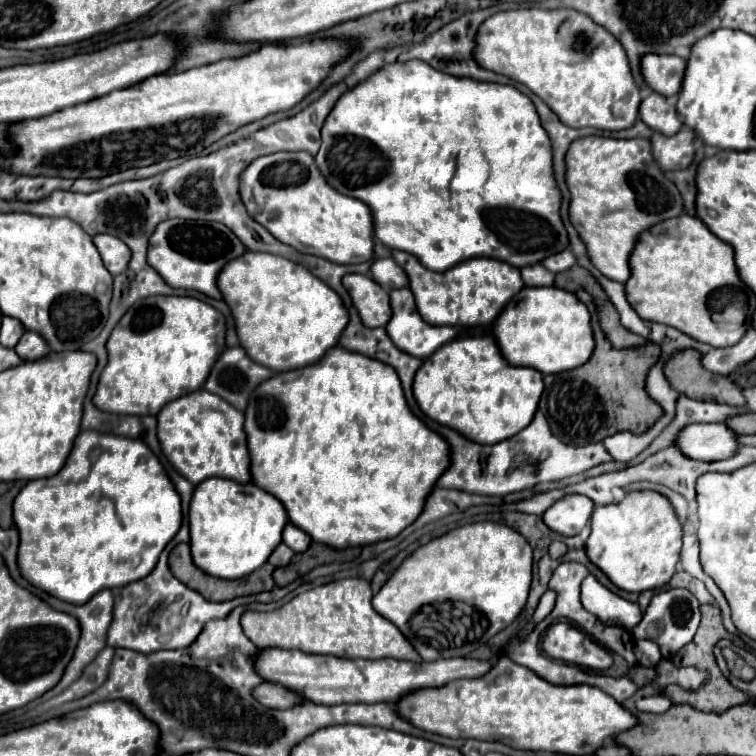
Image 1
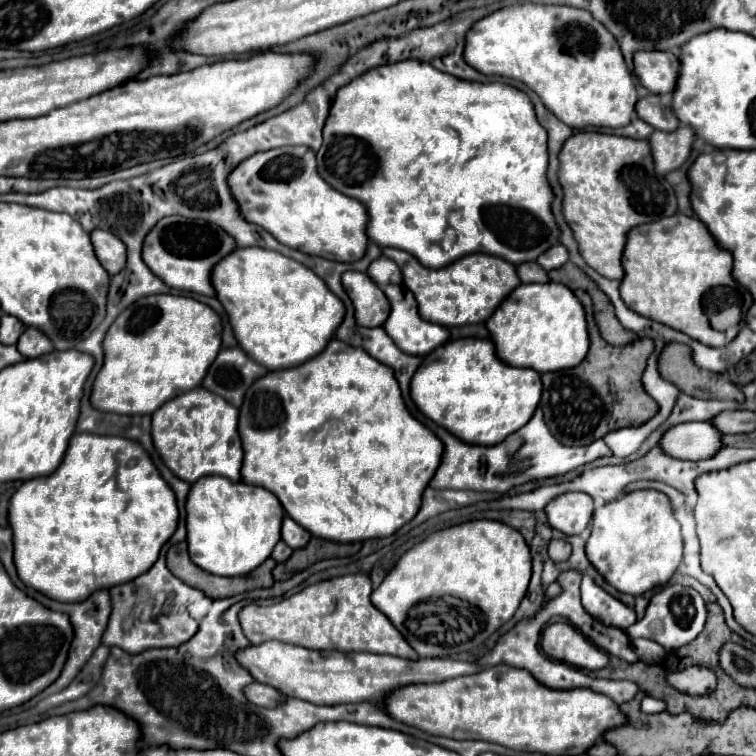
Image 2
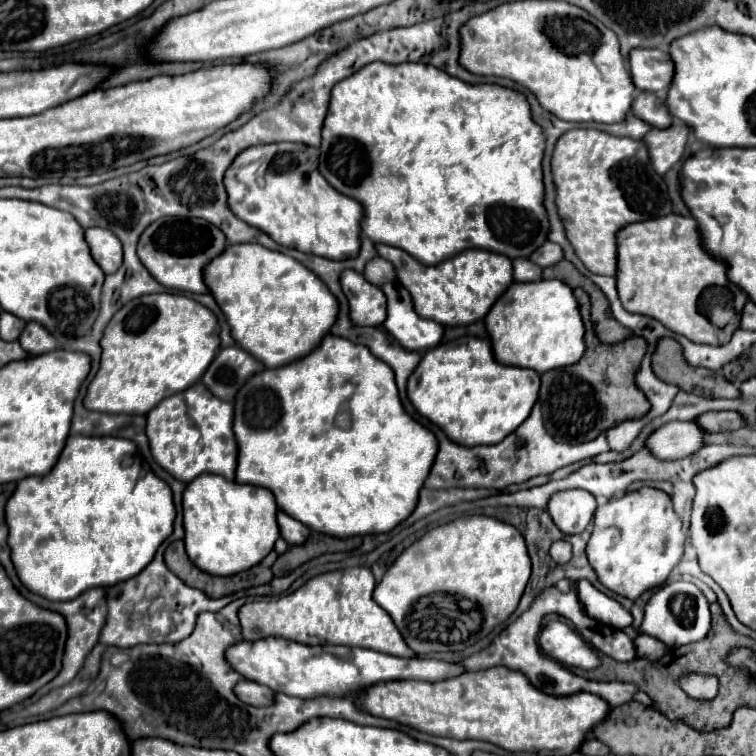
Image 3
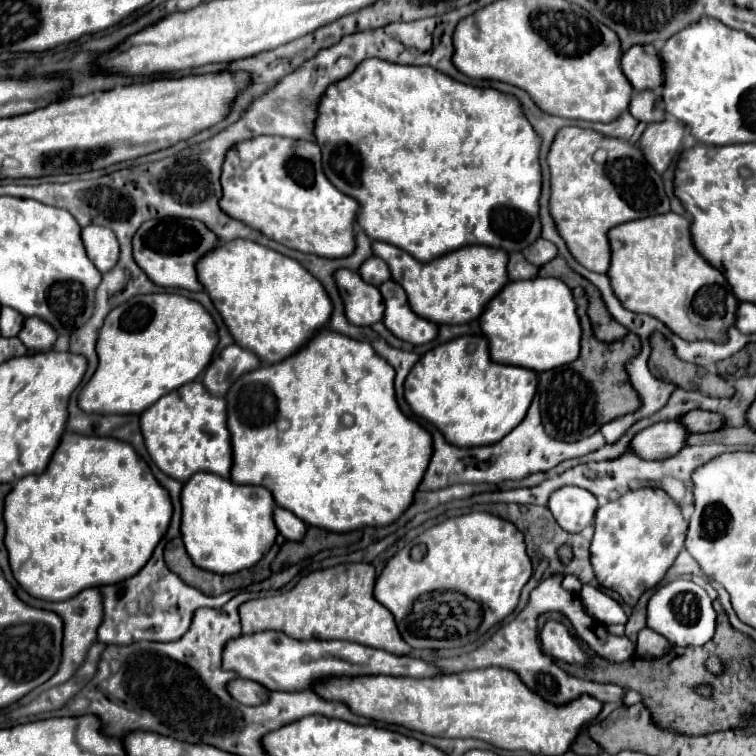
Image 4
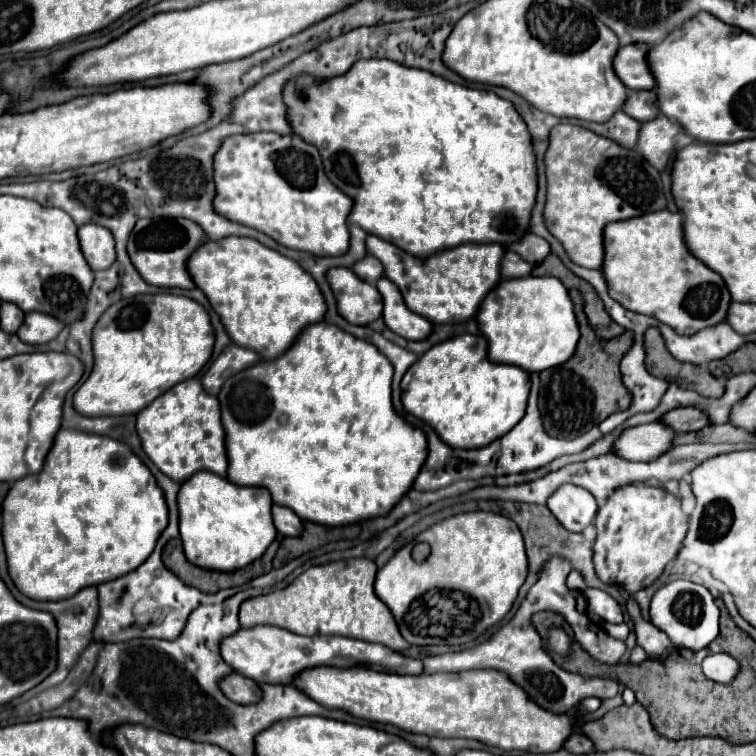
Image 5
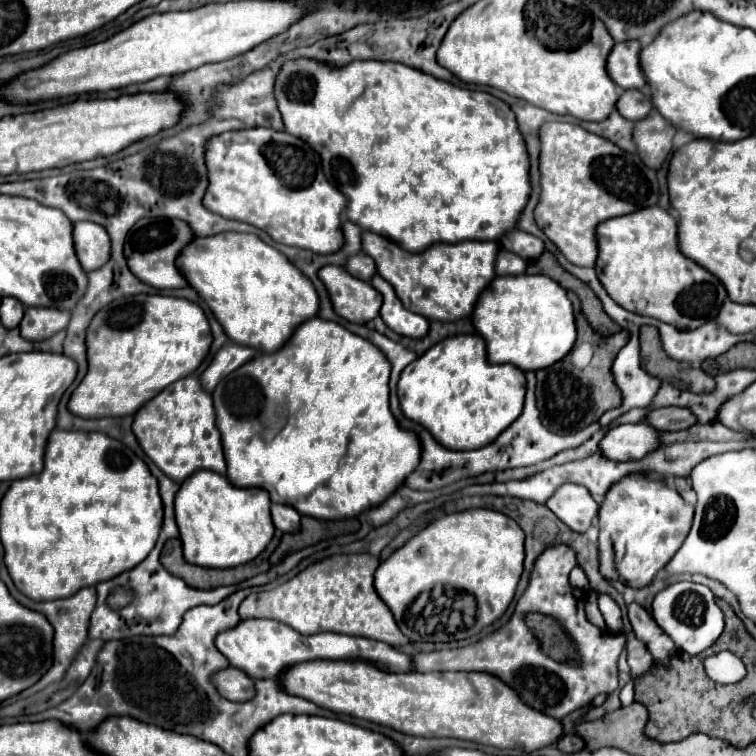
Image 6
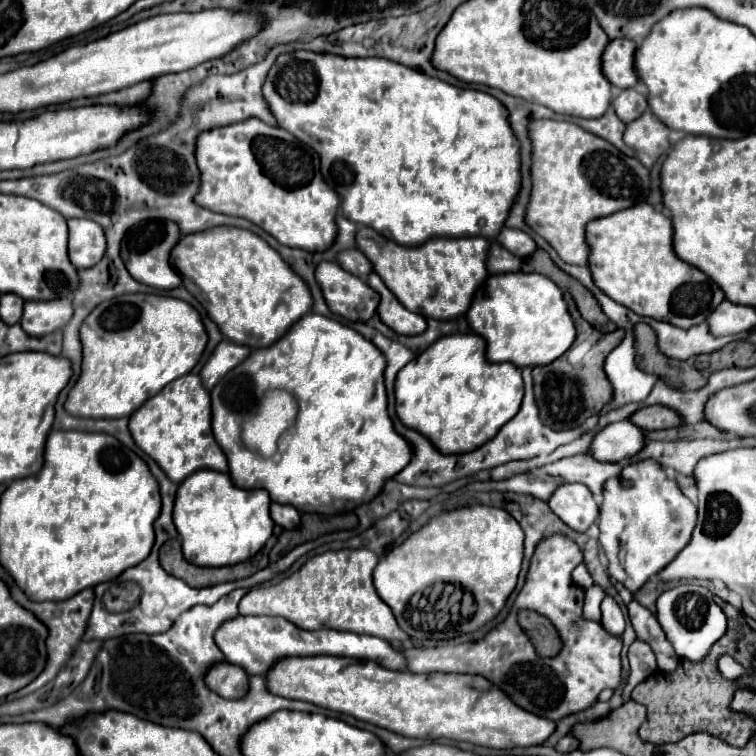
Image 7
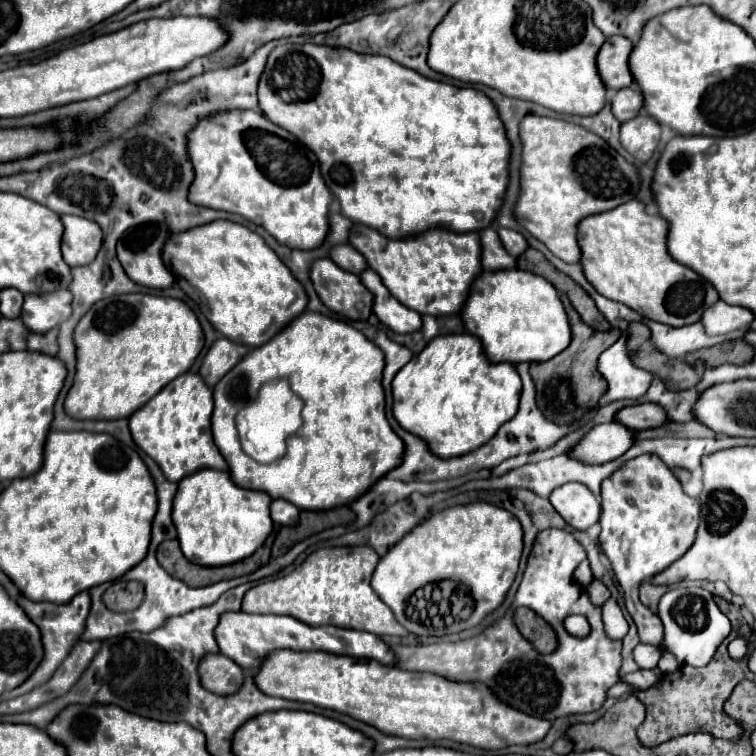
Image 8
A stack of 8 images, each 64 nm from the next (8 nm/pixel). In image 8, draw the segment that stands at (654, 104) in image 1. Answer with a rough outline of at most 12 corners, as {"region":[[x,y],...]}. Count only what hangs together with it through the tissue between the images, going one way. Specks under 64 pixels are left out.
{"region":[[622,88],[612,98],[620,122],[634,118],[644,100],[638,88]]}

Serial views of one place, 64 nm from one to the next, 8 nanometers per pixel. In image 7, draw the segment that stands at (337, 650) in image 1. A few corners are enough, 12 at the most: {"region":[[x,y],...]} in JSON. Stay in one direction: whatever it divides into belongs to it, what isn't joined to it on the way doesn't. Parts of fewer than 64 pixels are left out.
{"region":[[368,548],[312,556],[240,614],[404,640]]}

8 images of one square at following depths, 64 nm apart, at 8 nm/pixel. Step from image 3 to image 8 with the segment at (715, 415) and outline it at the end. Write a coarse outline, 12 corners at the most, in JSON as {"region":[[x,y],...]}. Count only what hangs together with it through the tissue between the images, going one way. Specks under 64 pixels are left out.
{"region":[[634,404],[614,420],[638,430],[662,426],[668,418],[656,404]]}

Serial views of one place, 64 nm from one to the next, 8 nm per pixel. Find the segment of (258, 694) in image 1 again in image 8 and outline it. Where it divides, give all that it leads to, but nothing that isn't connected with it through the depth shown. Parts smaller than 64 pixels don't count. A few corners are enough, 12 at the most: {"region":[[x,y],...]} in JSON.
{"region":[[206,654],[200,682],[216,694],[234,694],[242,668],[224,654]]}

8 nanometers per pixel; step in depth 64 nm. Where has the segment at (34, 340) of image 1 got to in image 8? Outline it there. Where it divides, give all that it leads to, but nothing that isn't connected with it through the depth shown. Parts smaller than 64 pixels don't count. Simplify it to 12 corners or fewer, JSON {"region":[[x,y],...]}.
{"region":[[72,294],[24,296],[22,320],[48,332],[72,314]]}

